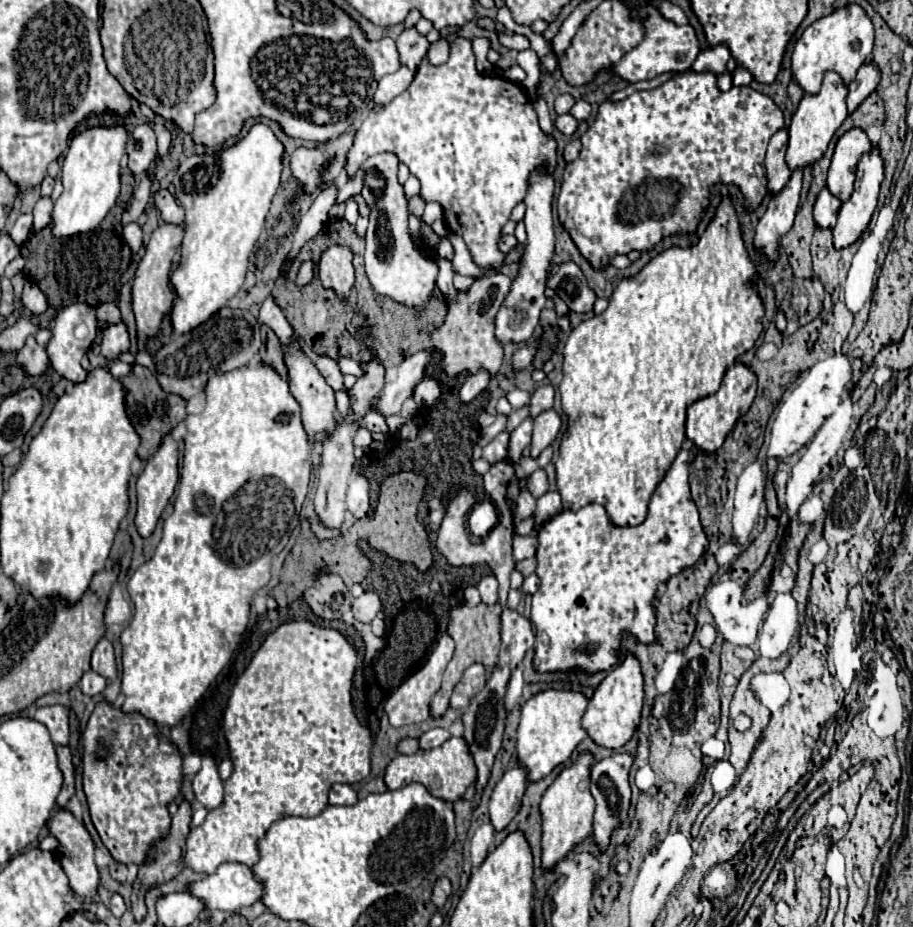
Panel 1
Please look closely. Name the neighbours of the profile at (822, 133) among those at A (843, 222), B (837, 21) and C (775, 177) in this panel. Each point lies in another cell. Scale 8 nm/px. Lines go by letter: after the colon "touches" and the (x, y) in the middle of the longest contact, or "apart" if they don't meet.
A: apart
B: touches (822, 81)
C: touches (785, 151)

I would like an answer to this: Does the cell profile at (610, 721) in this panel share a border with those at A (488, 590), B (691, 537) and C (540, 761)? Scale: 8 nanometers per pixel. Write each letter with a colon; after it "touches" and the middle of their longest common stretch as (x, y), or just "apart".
A: apart
B: touches (614, 667)
C: touches (582, 719)

